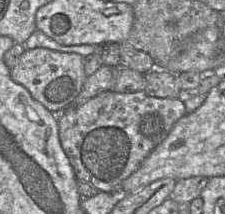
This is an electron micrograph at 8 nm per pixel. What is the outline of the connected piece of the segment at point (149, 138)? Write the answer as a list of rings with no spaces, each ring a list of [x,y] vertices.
[[[105,91],[78,106],[69,106],[57,115],[59,139],[73,167],[76,179],[84,181],[102,192],[119,191],[123,181],[132,175],[163,139],[173,125],[186,115],[181,98],[157,98],[144,91],[118,93]]]

